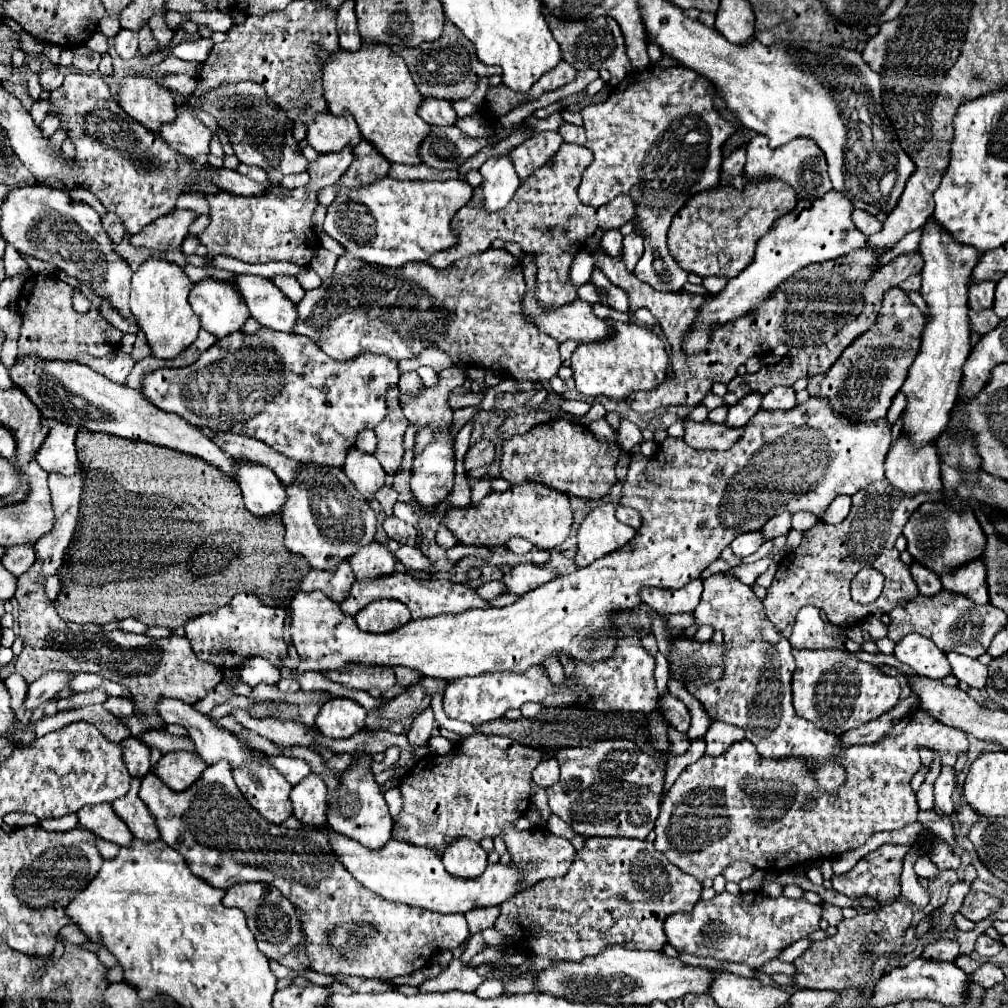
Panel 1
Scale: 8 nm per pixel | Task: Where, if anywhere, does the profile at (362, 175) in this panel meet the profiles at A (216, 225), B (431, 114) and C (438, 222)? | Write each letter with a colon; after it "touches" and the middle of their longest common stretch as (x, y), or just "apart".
A: touches (349, 166)
B: apart
C: touches (363, 184)

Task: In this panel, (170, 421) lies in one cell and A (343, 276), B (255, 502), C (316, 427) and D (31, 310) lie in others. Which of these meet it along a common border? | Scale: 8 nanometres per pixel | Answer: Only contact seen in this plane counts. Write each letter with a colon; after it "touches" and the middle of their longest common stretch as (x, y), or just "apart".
A: apart
B: touches (233, 467)
C: touches (167, 411)
D: touches (48, 360)

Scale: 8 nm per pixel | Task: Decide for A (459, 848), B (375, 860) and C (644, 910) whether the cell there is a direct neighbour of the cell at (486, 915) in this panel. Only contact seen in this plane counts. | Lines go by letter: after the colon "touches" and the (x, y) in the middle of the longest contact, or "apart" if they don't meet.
A: apart
B: touches (481, 907)
C: touches (497, 917)

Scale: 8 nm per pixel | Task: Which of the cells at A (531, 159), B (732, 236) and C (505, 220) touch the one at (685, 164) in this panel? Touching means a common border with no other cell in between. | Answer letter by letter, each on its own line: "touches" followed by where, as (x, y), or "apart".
A: apart
B: touches (671, 222)
C: touches (608, 201)

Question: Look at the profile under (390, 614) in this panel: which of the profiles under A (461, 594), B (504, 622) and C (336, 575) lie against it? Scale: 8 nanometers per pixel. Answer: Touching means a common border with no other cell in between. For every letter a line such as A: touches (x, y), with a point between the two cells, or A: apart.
A: touches (387, 598)
B: touches (377, 632)
C: apart

